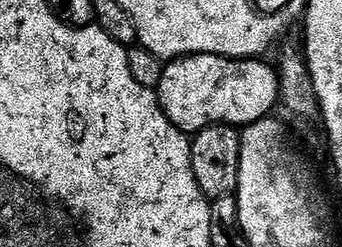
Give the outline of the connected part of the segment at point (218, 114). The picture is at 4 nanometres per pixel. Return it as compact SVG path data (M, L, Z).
M193 54L187 58L178 58L169 61L165 65L162 72L162 84L158 91L158 97L160 99L160 107L166 112L166 116L172 123L179 128L184 134L194 136L200 130L205 130L208 126L235 126L237 128L243 128L254 124L258 120L269 117L273 113L272 110L275 106L278 106L280 102L280 76L275 65L267 66L266 61L261 60L259 57L255 58L223 58L221 54Z

